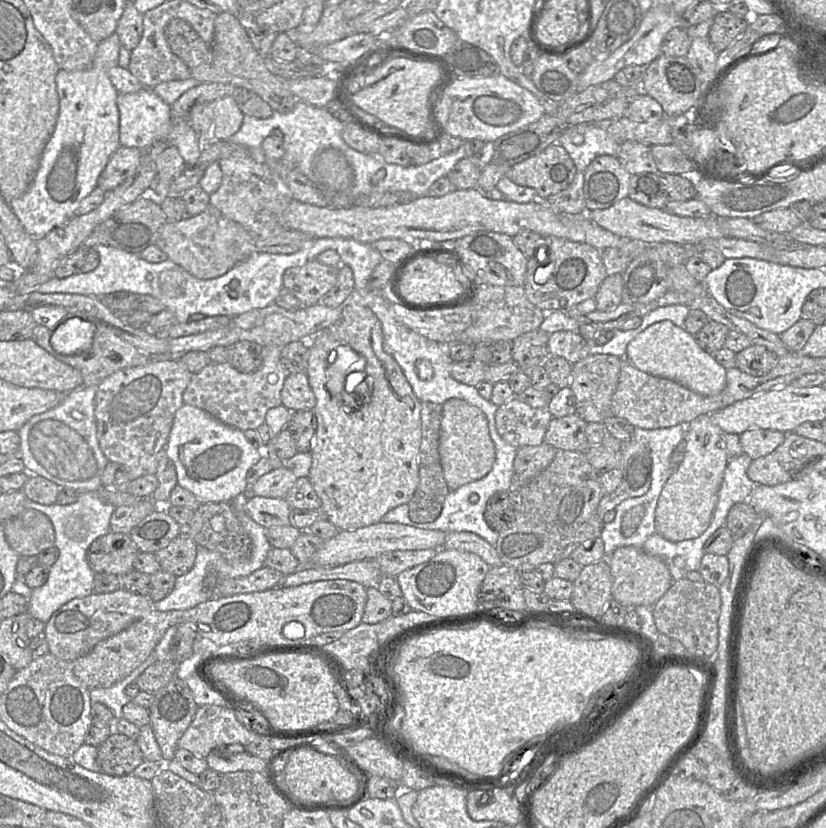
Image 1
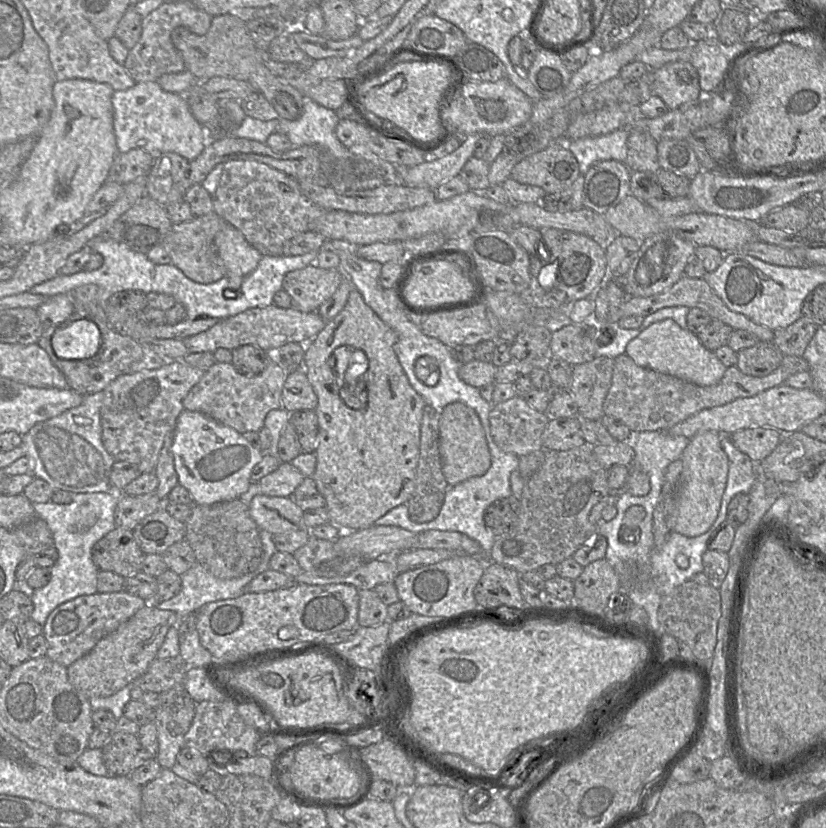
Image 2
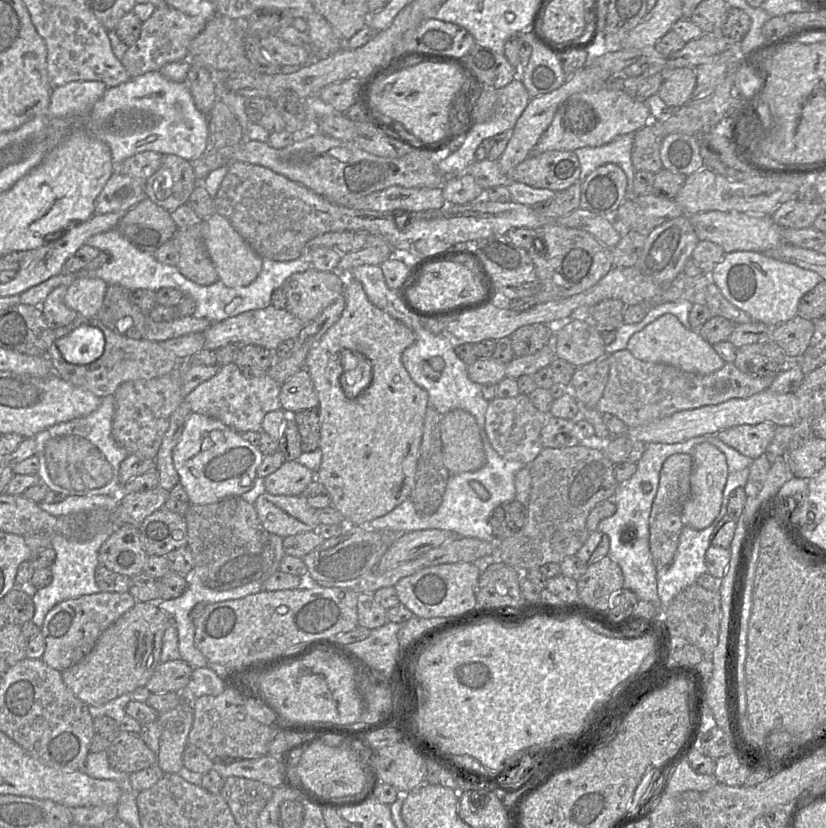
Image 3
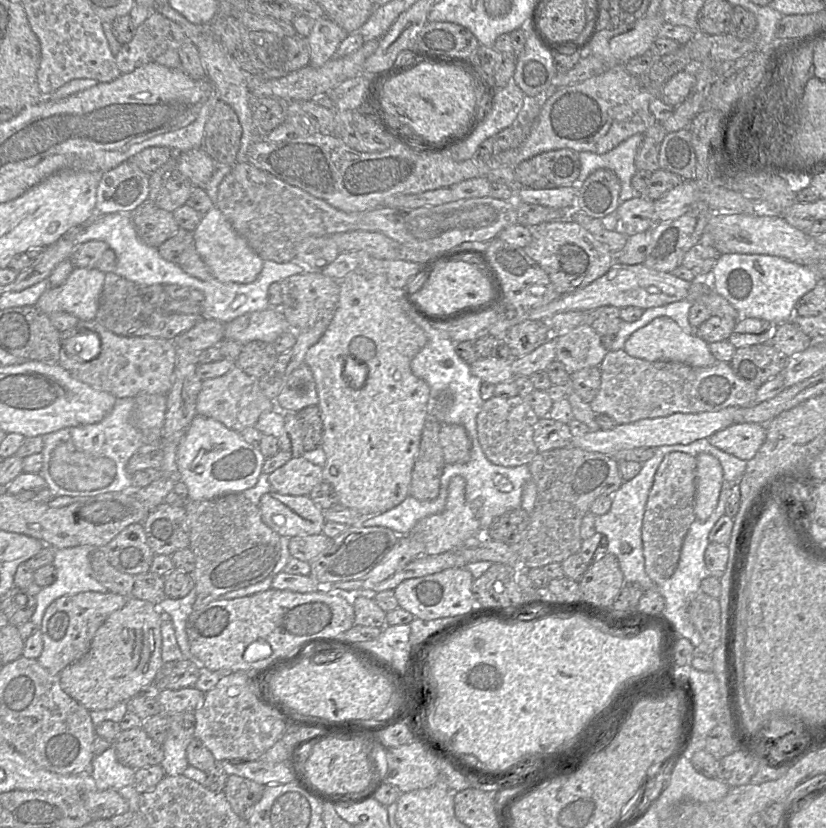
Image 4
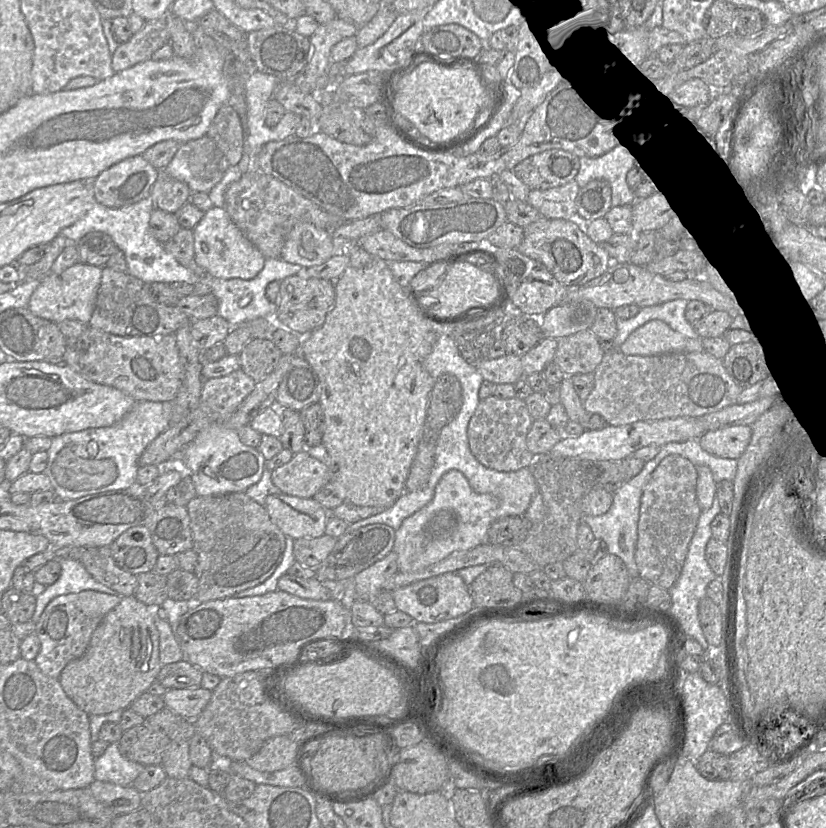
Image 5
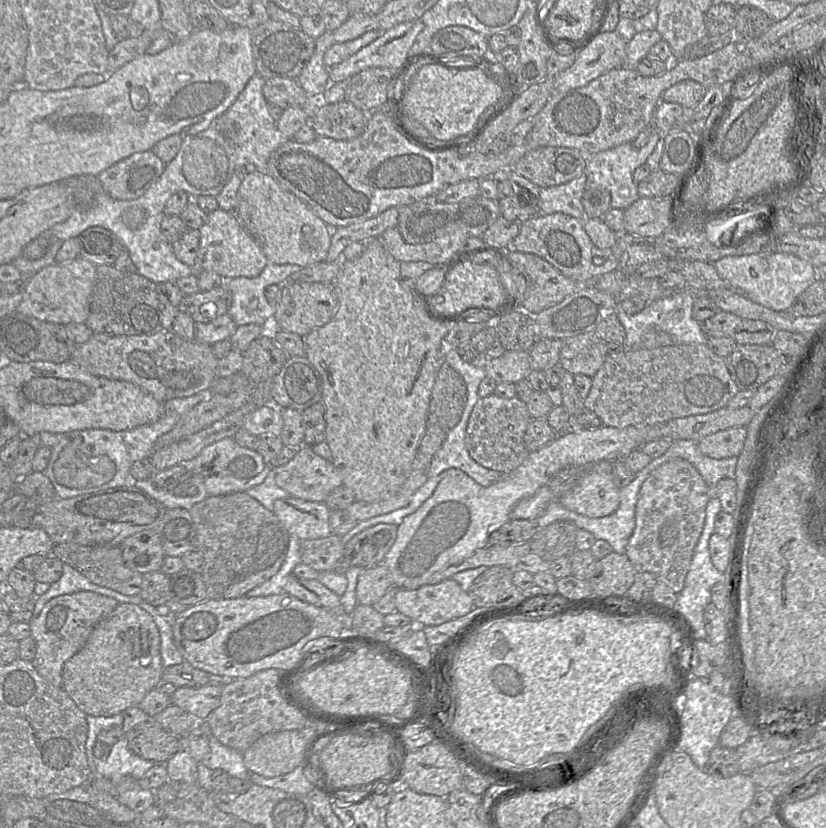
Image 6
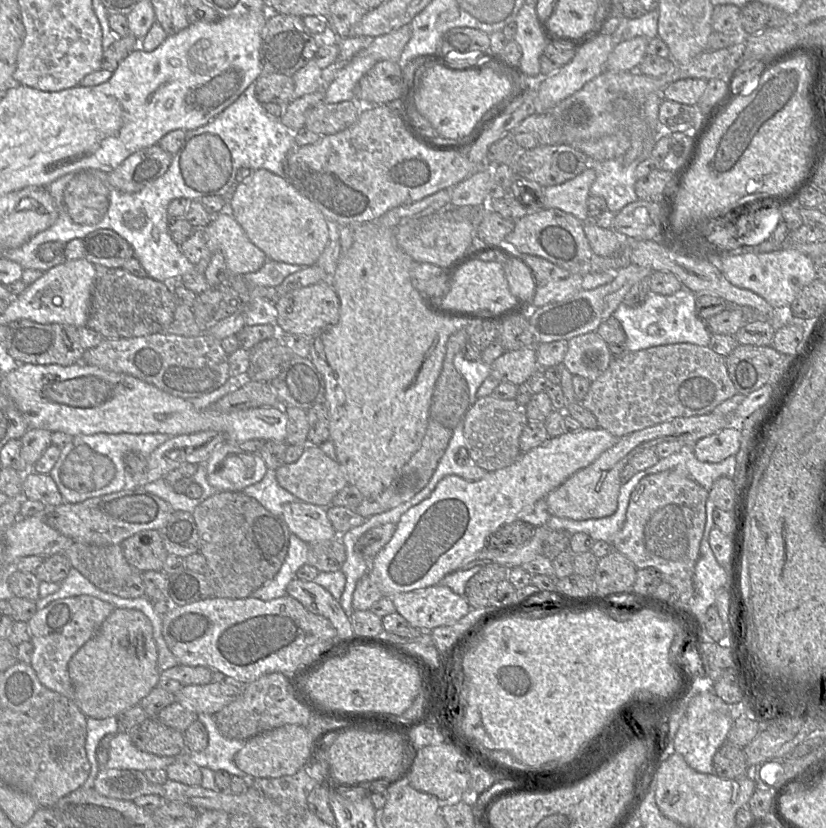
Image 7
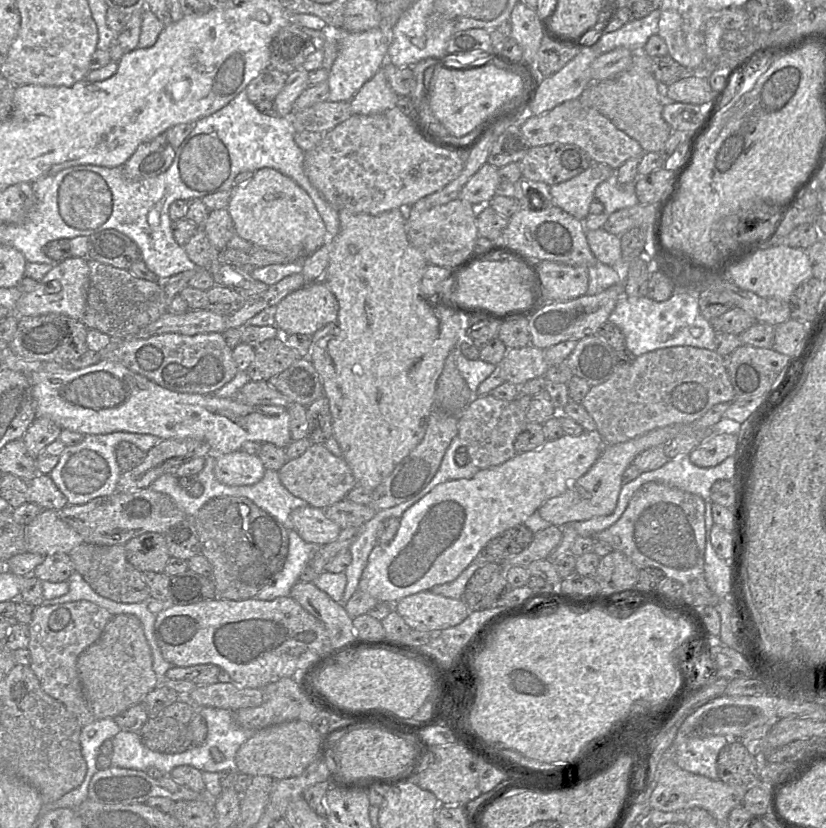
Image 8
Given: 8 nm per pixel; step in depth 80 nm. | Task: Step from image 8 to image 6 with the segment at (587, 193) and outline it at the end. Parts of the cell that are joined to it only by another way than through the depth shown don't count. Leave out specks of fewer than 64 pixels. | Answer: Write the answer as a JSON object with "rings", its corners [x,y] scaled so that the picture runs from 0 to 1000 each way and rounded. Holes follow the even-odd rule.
{"rings":[[[709,211],[663,227],[655,227],[649,246],[653,258],[682,257],[700,266],[708,264],[705,236],[708,231]]]}

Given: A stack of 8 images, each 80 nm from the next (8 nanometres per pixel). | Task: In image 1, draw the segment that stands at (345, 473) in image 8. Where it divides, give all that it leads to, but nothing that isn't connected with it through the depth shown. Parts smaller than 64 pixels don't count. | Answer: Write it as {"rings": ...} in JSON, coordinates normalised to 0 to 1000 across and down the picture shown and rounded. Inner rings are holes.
{"rings":[[[340,564],[317,574],[301,588],[308,599],[345,603],[360,579],[352,568]]]}

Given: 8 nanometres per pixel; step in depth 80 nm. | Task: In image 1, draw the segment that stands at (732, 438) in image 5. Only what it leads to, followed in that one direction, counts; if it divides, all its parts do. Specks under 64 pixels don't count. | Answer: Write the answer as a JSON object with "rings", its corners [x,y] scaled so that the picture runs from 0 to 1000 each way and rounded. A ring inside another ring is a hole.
{"rings":[[[909,517],[896,524],[900,545],[910,556],[929,551],[943,540],[953,524],[932,518]]]}

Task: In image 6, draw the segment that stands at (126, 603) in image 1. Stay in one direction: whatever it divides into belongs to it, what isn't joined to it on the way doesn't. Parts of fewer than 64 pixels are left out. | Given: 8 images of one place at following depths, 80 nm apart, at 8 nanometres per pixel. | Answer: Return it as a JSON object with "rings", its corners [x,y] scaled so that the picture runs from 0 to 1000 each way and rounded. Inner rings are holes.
{"rings":[[[92,715],[62,723],[52,733],[48,742],[36,750],[38,769],[44,775],[44,790],[38,800],[47,815],[67,830],[75,830],[75,808],[80,798],[102,781],[116,755],[137,738],[143,729],[137,722],[113,715]]]}

